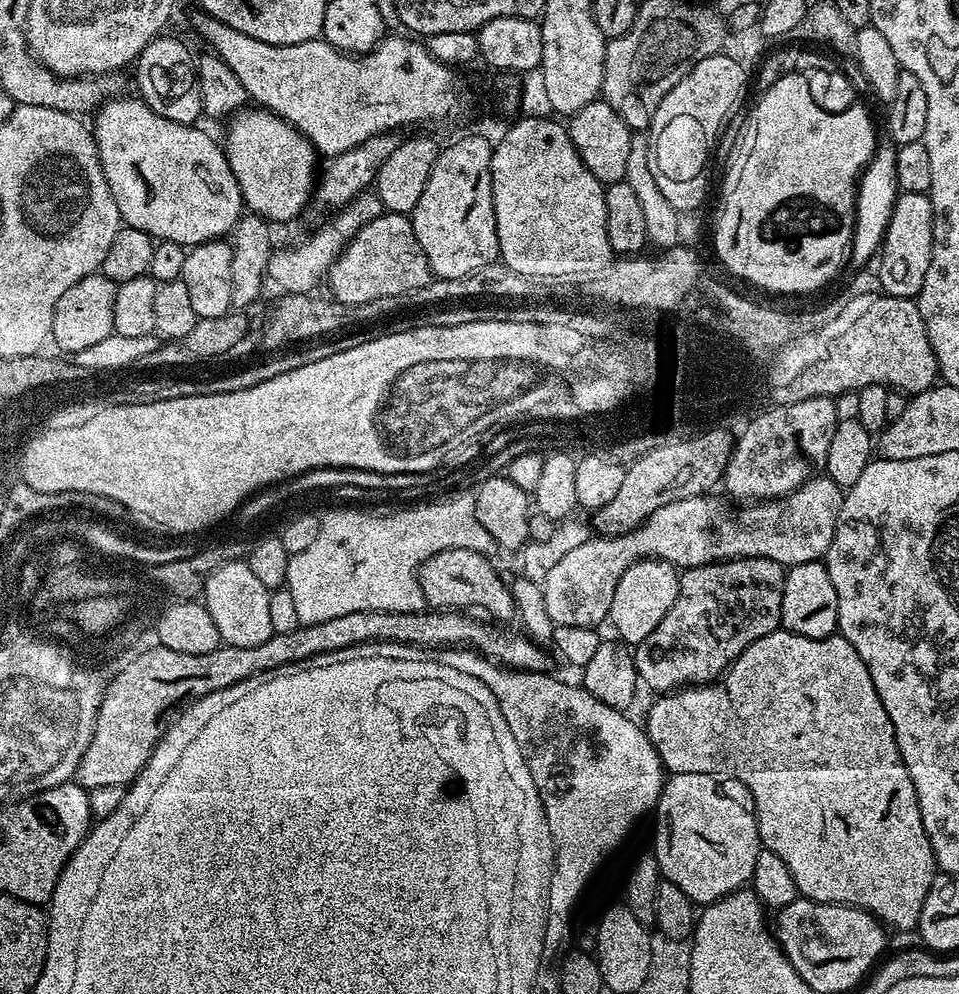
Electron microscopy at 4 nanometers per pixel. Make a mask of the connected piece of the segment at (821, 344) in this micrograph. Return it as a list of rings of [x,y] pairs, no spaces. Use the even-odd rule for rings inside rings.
[[[876,290],[865,291],[862,298],[855,300],[855,303],[847,310],[846,321],[828,328],[828,331],[819,332],[814,338],[804,340],[802,345],[797,345],[786,352],[777,371],[784,380],[795,376],[796,372],[803,371],[804,367],[819,368],[826,365],[830,368],[829,375],[837,376],[836,380],[846,394],[871,384],[887,384],[889,389],[897,392],[915,394],[925,392],[938,380],[936,355],[930,346],[928,331],[915,299],[886,296]]]

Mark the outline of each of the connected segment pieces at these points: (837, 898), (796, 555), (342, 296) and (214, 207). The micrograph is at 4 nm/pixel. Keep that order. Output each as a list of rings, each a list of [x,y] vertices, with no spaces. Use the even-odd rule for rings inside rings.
[[[777,630],[746,646],[746,650],[742,650],[742,654],[719,680],[711,684],[685,686],[657,695],[655,699],[648,708],[646,731],[654,750],[660,756],[661,764],[669,773],[706,774],[717,778],[729,776],[737,780],[752,795],[751,807],[760,831],[761,845],[786,862],[794,877],[797,893],[803,899],[812,900],[815,904],[848,904],[851,908],[861,908],[889,929],[897,928],[900,932],[908,932],[911,928],[913,931],[919,925],[922,902],[926,902],[926,894],[938,875],[934,850],[930,846],[926,826],[922,826],[918,794],[914,790],[910,770],[906,770],[906,762],[902,762],[890,714],[886,714],[886,706],[882,706],[882,698],[878,698],[878,690],[874,690],[866,662],[858,658],[858,650],[854,650],[854,646],[850,646],[844,636],[833,634],[821,640],[811,640],[793,632]]]
[[[817,474],[801,488],[775,500],[736,507],[714,497],[705,494],[670,502],[654,510],[638,528],[620,536],[597,535],[564,555],[541,585],[546,612],[553,625],[596,628],[605,623],[618,578],[641,558],[665,560],[680,570],[741,556],[770,558],[785,566],[823,561],[834,538],[844,492],[828,475]]]
[[[385,211],[376,216],[368,224],[357,230],[354,237],[344,245],[336,260],[326,275],[326,284],[332,287],[331,295],[342,303],[366,303],[374,298],[387,295],[399,298],[407,297],[409,293],[419,288],[429,287],[433,279],[432,268],[428,264],[422,246],[418,246],[418,238],[412,229],[412,221],[405,213]]]
[[[121,94],[115,100],[107,100],[101,104],[95,113],[96,128],[91,129],[92,139],[96,141],[96,149],[98,150],[98,158],[102,166],[102,174],[106,178],[106,182],[110,186],[110,194],[114,198],[114,202],[120,211],[121,221],[127,227],[137,228],[146,234],[150,234],[157,241],[169,240],[175,244],[183,244],[185,246],[195,246],[197,244],[205,244],[207,240],[218,240],[227,237],[239,222],[242,213],[245,211],[244,196],[240,193],[238,182],[234,178],[234,174],[230,170],[230,162],[224,157],[224,149],[219,143],[216,144],[200,129],[200,126],[191,124],[179,124],[178,122],[170,122],[170,118],[162,118],[162,114],[158,114],[150,105],[145,104],[143,100],[135,95]]]

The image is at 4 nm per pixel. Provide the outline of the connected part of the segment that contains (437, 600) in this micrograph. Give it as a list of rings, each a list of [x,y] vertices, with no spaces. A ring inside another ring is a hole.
[[[447,548],[430,557],[425,564],[421,564],[418,573],[420,589],[424,595],[425,605],[436,610],[480,610],[485,608],[487,615],[496,622],[508,622],[513,619],[514,613],[508,608],[512,601],[512,589],[502,577],[496,573],[496,568],[487,560],[483,551],[474,548]]]

